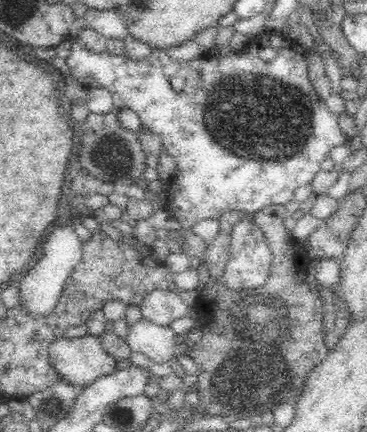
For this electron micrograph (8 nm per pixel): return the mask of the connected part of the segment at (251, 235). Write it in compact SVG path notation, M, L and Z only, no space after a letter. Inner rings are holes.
M261 31L251 37L249 45L243 52L231 53L231 55L213 55L207 53L201 58L191 60L180 60L174 55L168 55L166 50L159 50L156 48L151 49L151 53L145 57L145 59L130 59L127 55L113 55L109 51L93 52L83 47L82 43L77 41L73 36L72 49L69 57L66 58L66 63L70 67L70 73L72 76L85 84L89 89L103 88L110 91L113 96L114 107L120 109L131 109L135 111L140 119L140 126L143 127L143 131L151 133L151 135L157 135L160 139L160 150L165 151L167 155L171 155L175 159L175 165L177 165L176 175L170 180L167 188L167 205L166 209L170 212L170 215L180 223L181 228L189 230L202 219L215 219L218 220L225 212L239 211L242 214L242 218L233 226L232 236L230 239L231 255L225 271L223 273L223 284L233 292L241 292L244 290L257 290L262 286L269 283L272 277L272 264L274 258L272 257L272 250L269 248L267 240L263 230L259 228L257 222L253 220L253 215L263 211L269 205L285 204L288 201L294 199L294 193L297 187L301 184L309 183L313 180L315 174L320 171L320 163L330 155L330 149L336 145L345 144L345 138L342 134L341 128L338 124L338 116L332 113L327 106L327 103L323 101L321 95L319 95L315 88L311 85L308 78L308 63L306 61L306 50L300 46L294 40L291 40L287 35L281 36L281 34L275 34L272 31ZM262 47L272 47L277 50L277 55L273 61L265 62L259 57L258 52ZM198 73L200 75L201 84L199 89L195 90L181 90L176 92L171 86L171 79L177 74L193 74Z

